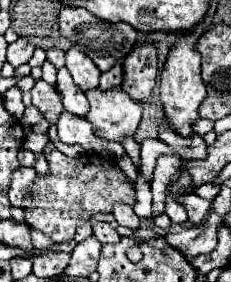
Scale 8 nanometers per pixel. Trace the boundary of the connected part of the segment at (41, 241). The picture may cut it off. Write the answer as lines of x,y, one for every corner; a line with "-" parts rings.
31,229
32,244
39,250
49,249
54,243
50,238
47,238
41,231

